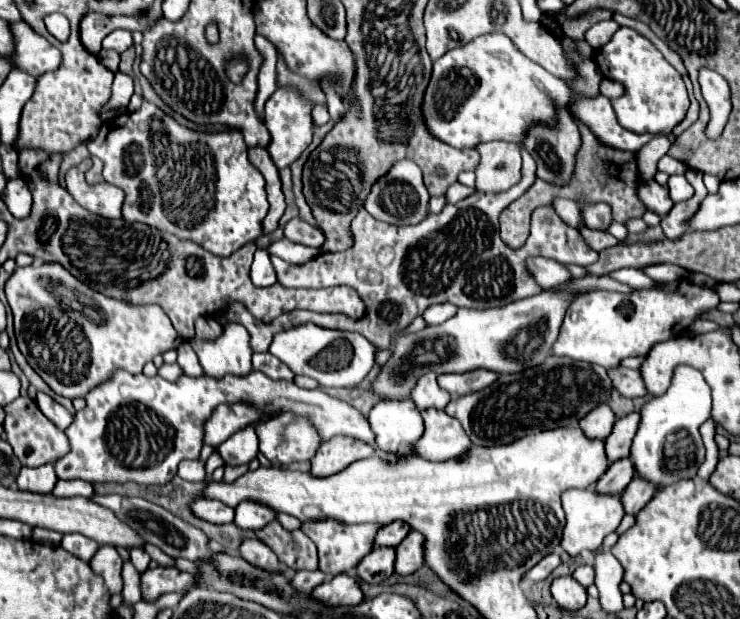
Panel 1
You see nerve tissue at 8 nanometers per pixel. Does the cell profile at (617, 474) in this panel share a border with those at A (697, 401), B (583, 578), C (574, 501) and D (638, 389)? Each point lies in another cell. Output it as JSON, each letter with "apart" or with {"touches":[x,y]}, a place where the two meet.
{"A":{"touches":[632,464]},"B":"apart","C":{"touches":[603,494]},"D":"apart"}

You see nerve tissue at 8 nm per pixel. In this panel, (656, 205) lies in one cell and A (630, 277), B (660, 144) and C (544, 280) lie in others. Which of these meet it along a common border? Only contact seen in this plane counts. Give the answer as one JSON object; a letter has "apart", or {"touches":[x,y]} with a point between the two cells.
{"A":"apart","B":{"touches":[646,179]},"C":"apart"}

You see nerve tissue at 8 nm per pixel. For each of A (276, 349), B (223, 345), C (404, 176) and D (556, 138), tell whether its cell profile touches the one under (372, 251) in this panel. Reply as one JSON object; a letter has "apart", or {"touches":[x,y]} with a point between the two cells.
{"A":{"touches":[325,327]},"B":{"touches":[245,329]},"C":{"touches":[392,223]},"D":{"touches":[532,158]}}

